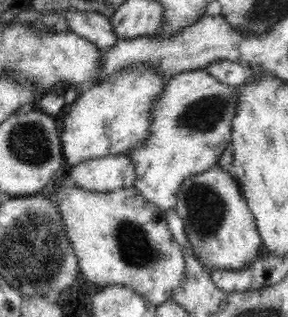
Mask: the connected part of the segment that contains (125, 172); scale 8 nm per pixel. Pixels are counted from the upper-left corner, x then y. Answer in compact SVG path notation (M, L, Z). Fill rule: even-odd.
M122 154L88 159L71 167L70 176L78 187L96 192L130 188L136 178L132 159Z

